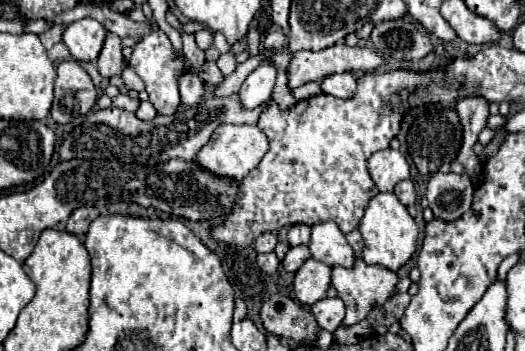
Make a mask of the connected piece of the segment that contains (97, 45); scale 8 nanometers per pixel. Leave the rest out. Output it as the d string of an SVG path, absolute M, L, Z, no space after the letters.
M82 18L66 26L62 34L62 42L68 46L74 60L90 62L96 60L96 56L100 54L104 36L106 36L106 28L100 22L92 18Z

